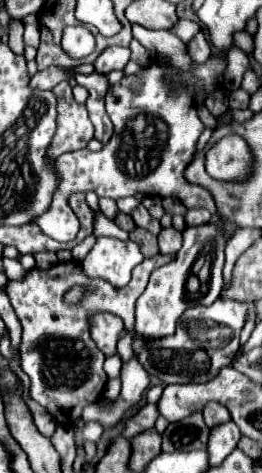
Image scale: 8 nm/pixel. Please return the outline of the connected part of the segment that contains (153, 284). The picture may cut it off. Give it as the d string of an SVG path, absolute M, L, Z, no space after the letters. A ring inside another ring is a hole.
M216 213L210 219L210 223L200 227L190 227L184 231L184 245L178 251L176 259L152 271L146 291L136 301L134 331L138 333L138 337L168 337L176 331L176 321L188 307L210 305L220 297L220 291L224 285L224 279L222 279L224 245L226 245L228 233L232 233L234 229L236 229L234 225L226 223L224 217ZM214 223L222 223L226 233L220 233L214 227Z

